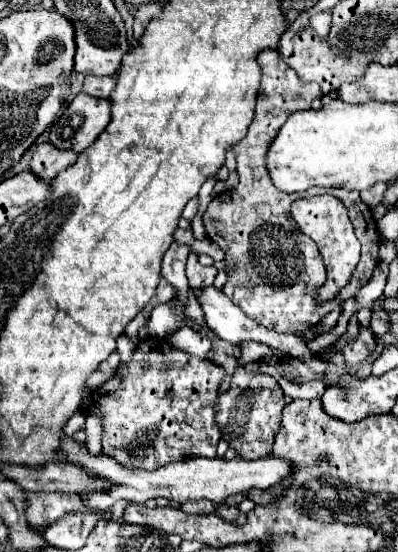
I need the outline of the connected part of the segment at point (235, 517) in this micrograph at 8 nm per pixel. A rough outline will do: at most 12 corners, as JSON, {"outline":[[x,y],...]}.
{"outline":[[218,506],[218,516],[232,524],[244,524],[246,514],[236,506]]}

